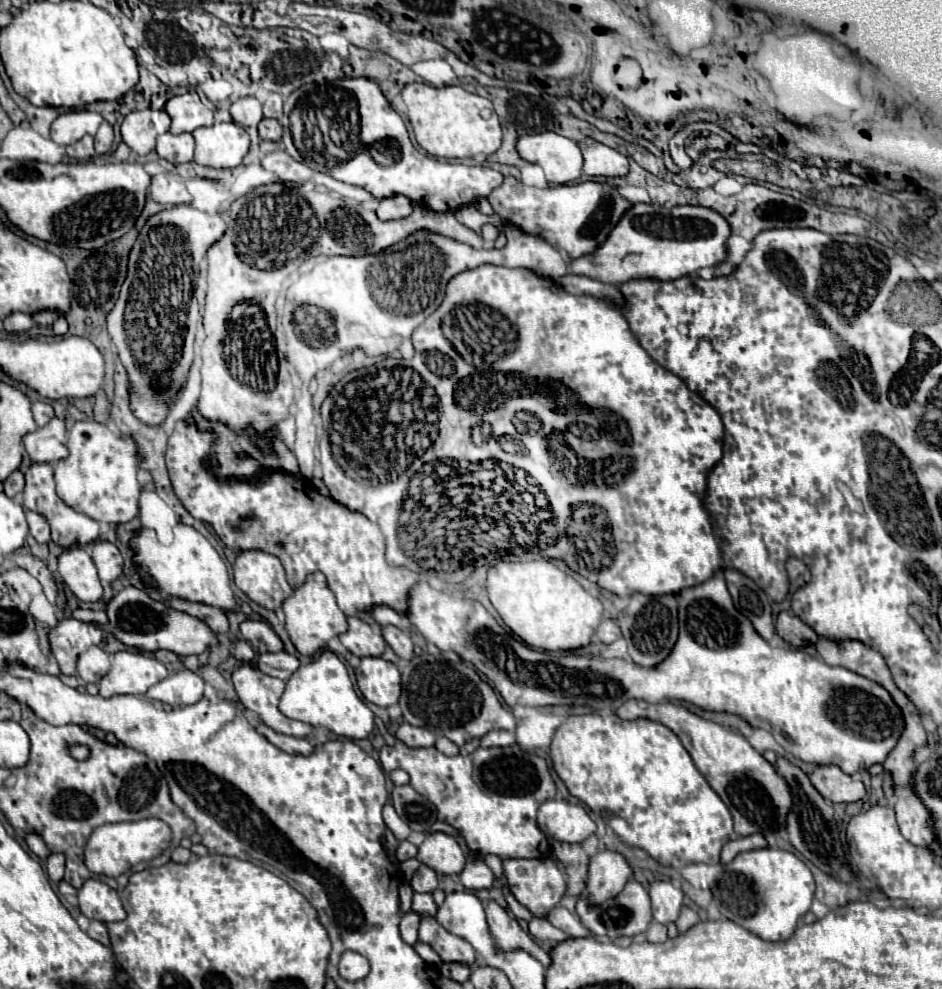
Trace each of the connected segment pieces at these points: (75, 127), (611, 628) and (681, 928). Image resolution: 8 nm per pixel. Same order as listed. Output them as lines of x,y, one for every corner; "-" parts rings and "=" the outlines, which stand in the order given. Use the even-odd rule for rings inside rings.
70,110
60,114
50,128
50,138
60,144
60,146
68,146
78,142
82,136
90,134
94,136
98,126
102,124
102,116
98,112
90,112
90,110
=
604,620
604,622
598,626
596,636
598,636
604,644
610,644
610,642
614,642
614,640
620,638
620,628
618,628
618,624
616,624
614,620
=
682,906
682,910
680,910
680,916
678,916
678,920
676,920
678,932
682,934
682,932
686,932
688,928
692,928
692,926
694,926
694,924
698,924
698,922
700,922
698,914
696,914
692,908
688,908
688,906

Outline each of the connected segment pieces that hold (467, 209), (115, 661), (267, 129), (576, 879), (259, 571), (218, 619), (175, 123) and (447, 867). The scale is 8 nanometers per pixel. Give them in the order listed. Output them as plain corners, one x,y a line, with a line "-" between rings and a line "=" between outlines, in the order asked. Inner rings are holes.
462,206
456,210
456,220
464,226
468,226
470,230
474,230
476,234
480,234
480,228
486,224
486,222
492,222
492,224
500,224
498,216
486,216
482,212
478,212
474,206
=
122,650
112,656
112,668
100,680
98,688
104,698
116,694
142,696
150,686
166,676
168,670
160,660
136,650
=
264,118
258,124
258,132
260,132
260,138
262,140
274,140
274,142
278,142
282,138
282,124
278,120
=
552,842
552,854
566,866
566,874
570,876
568,892
570,896
578,896
586,890
588,882
588,862
590,856
584,852
582,844
568,844
568,842
=
248,550
234,562
234,584
256,604
268,610
280,610
284,600
292,596
282,562
266,552
=
170,598
168,600
170,606
174,610
180,610
180,612
186,612
190,616
196,616
198,620
206,622
208,628
216,634
224,634
228,632
228,618
226,614
220,610
220,608
214,608
214,606
206,606
206,604
196,604
196,602
188,602
188,600
178,600
178,598
=
190,90
188,94
174,96
166,102
166,112
172,118
170,132
172,134
182,134
182,132
194,132
200,126
210,126
214,124
212,110
202,104
198,94
=
434,832
428,834
426,840
422,842
422,846
418,848
418,856
416,856
422,864
426,864
428,868
432,868
438,874
460,874
464,868
464,854
458,846
458,842
444,834
444,832

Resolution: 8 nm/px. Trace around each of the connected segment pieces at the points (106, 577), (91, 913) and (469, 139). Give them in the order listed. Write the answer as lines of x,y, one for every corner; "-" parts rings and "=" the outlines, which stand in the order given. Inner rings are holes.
106,540
94,542
92,560
98,568
98,576
102,582
114,582
122,574
122,556
112,542
=
86,880
86,884
78,892
78,902
80,912
90,920
118,922
126,918
126,910
118,892
100,880
=
408,84
402,90
402,100
408,108
408,118
410,118
410,124
414,128
418,144
432,156
438,156
438,158
470,158
474,154
494,154
502,144
502,130
500,130
498,116
494,114
492,102
478,96
478,94
466,92
460,86
434,88
430,84
-
486,108
492,112
490,116
484,116

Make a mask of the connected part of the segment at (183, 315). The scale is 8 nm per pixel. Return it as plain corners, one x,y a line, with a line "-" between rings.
178,204
150,216
130,250
128,276
120,288
116,306
108,314
108,332
116,344
118,356
126,366
132,382
130,408
134,416
138,416
146,424
162,424
166,420
170,412
168,402
174,398
176,390
186,380
188,368
194,358
194,352
186,346
186,336
192,334
192,326
188,326
188,310
194,292
194,260
200,262
206,256
210,244
214,244
214,240
218,240
224,232
226,222
220,214
206,214
190,204

